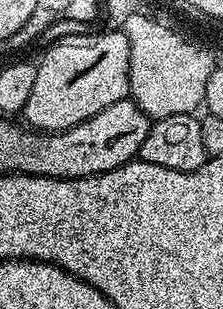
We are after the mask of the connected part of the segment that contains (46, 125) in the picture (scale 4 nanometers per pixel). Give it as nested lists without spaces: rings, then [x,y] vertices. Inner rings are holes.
[[[102,30],[99,36],[70,36],[54,44],[36,64],[36,83],[28,102],[22,107],[25,123],[39,132],[63,132],[88,118],[100,114],[112,102],[127,99],[130,91],[130,37],[125,31]]]

